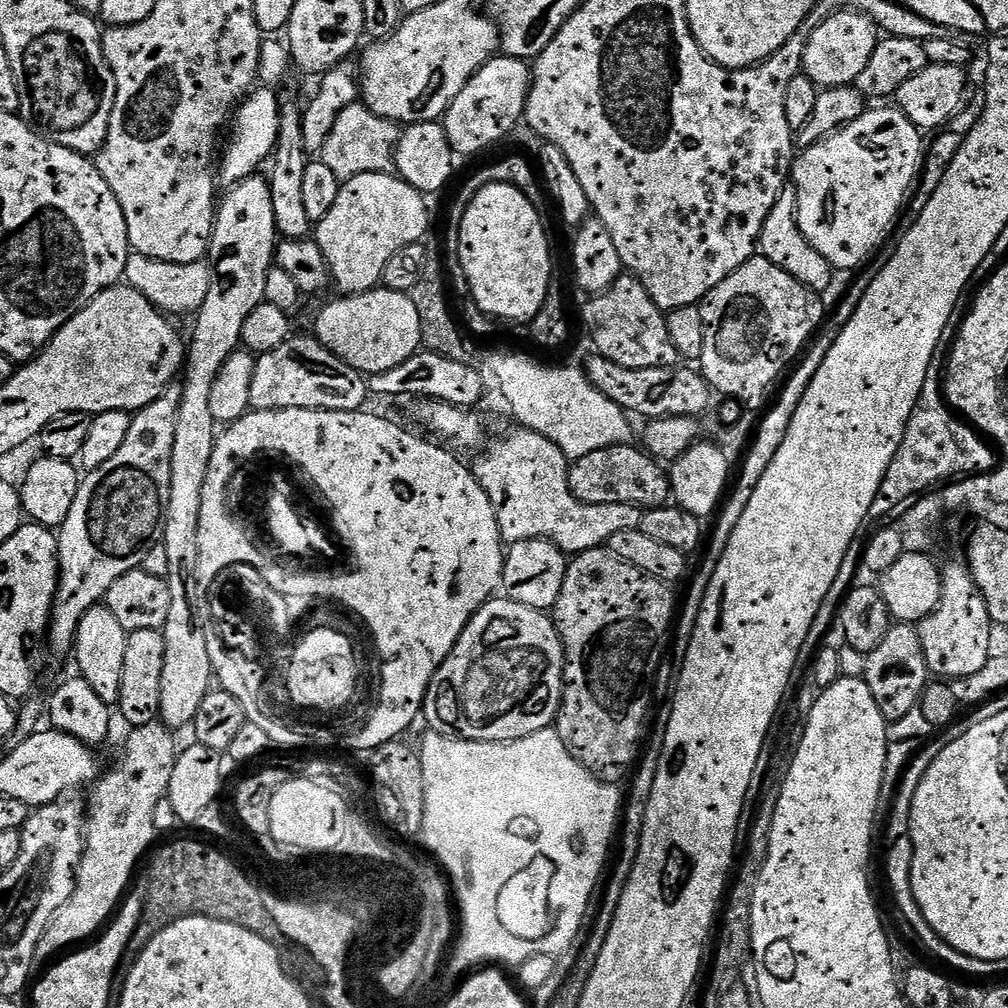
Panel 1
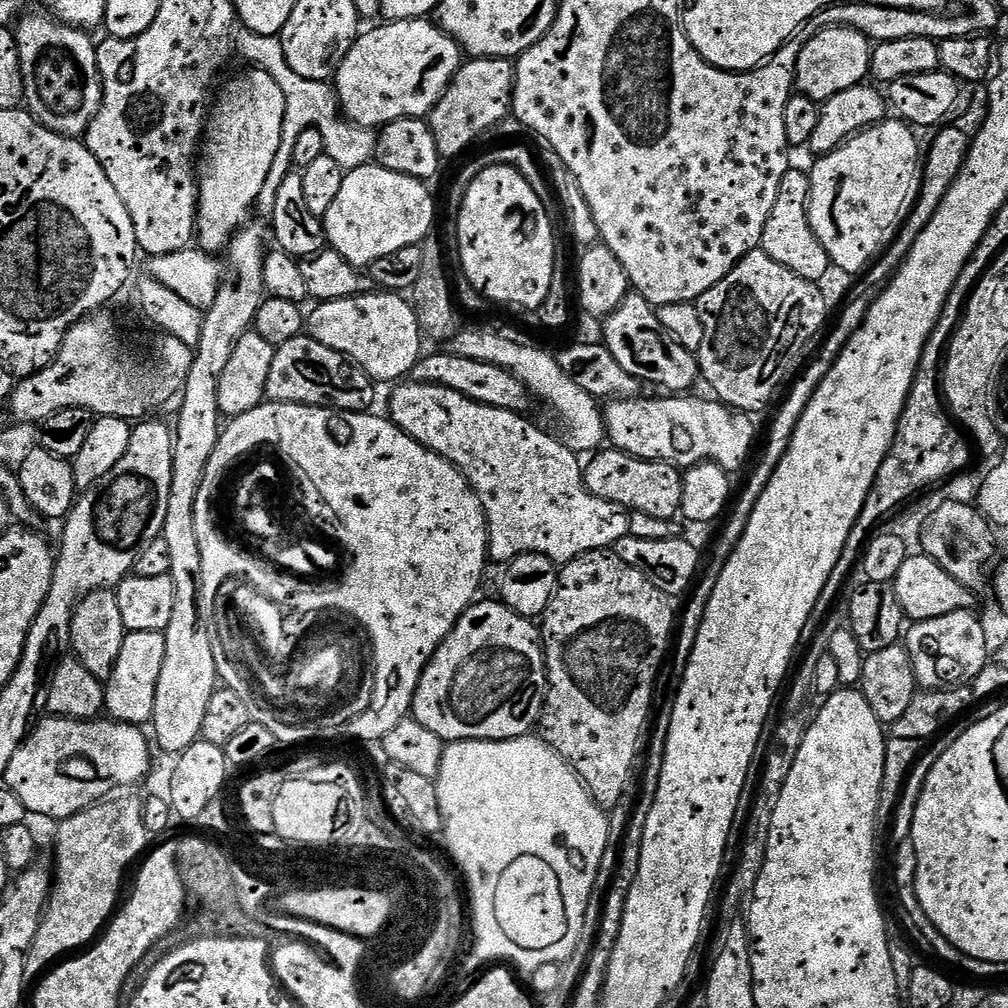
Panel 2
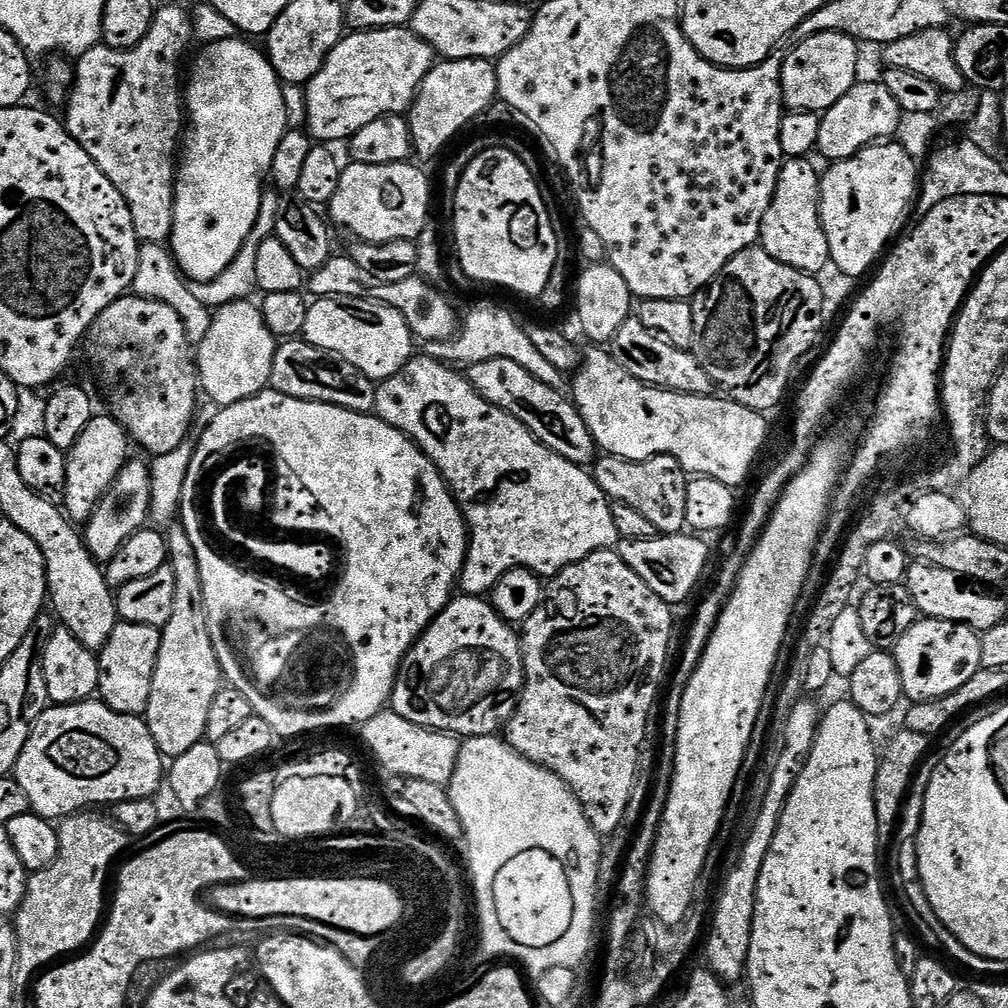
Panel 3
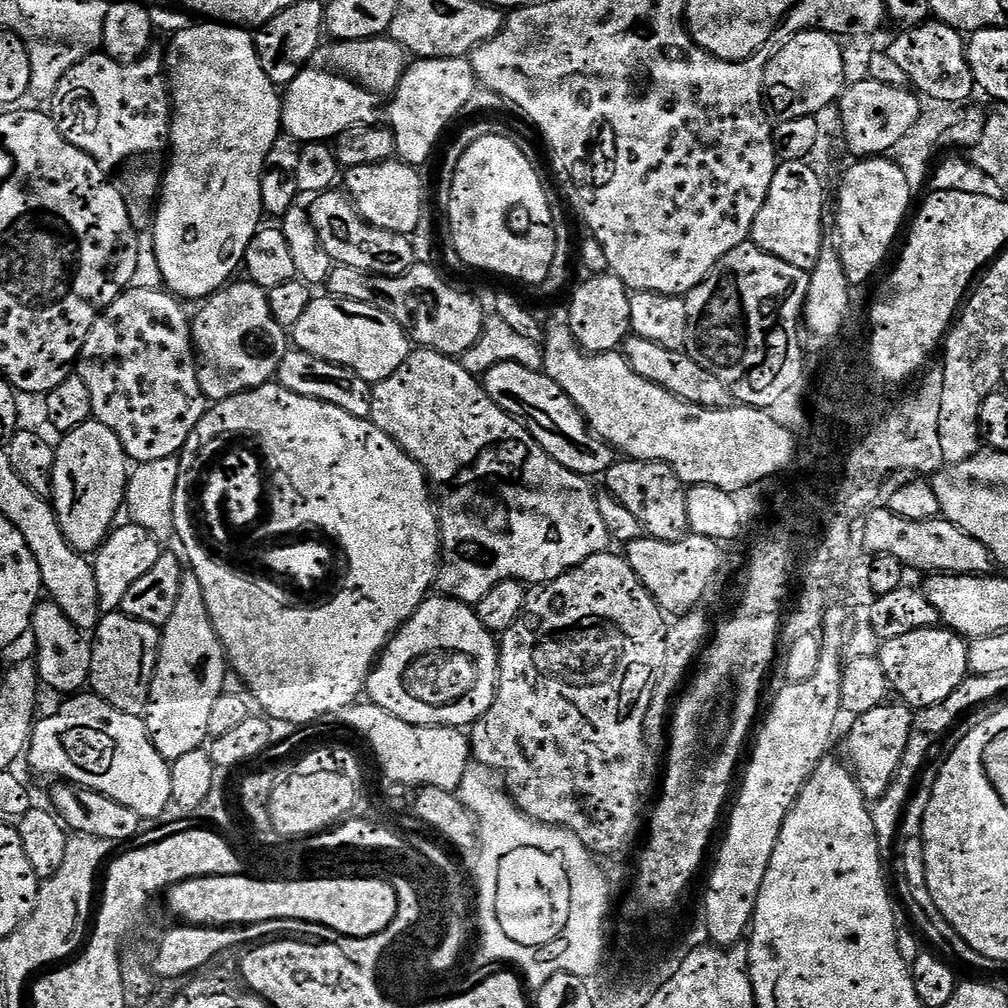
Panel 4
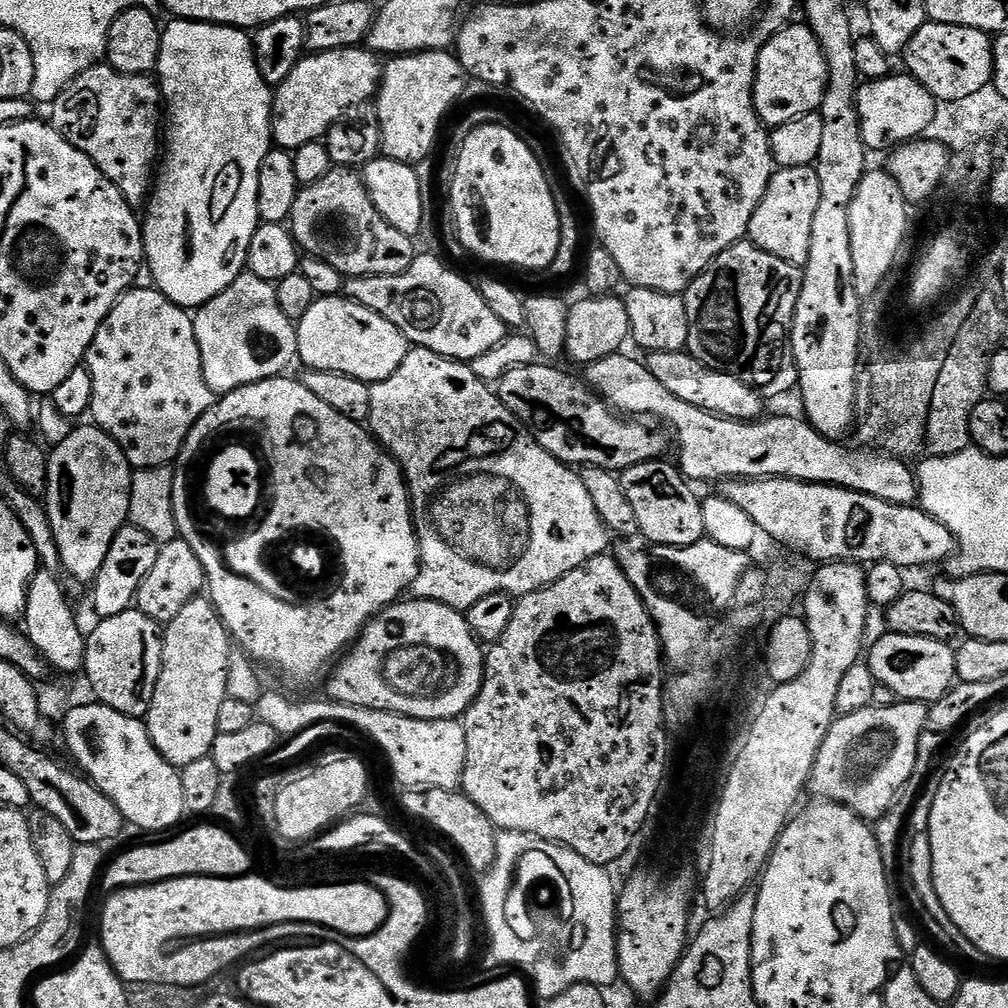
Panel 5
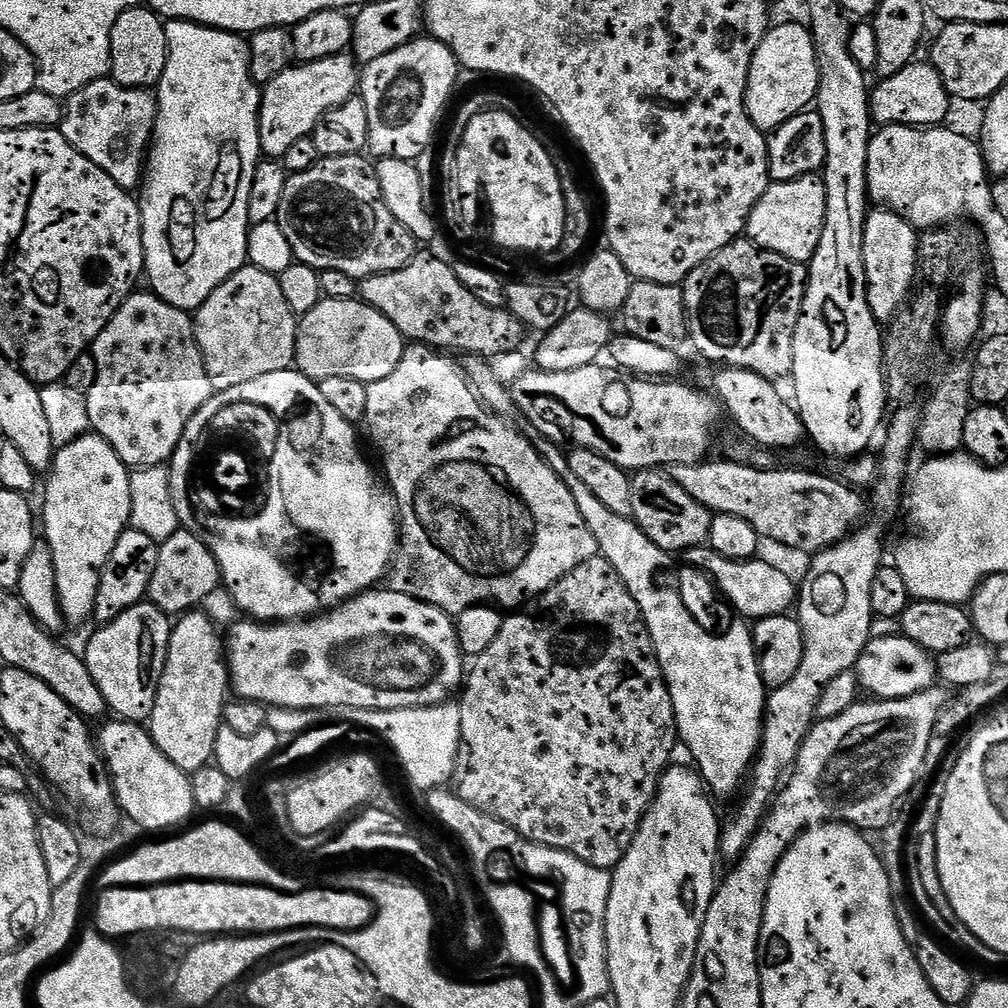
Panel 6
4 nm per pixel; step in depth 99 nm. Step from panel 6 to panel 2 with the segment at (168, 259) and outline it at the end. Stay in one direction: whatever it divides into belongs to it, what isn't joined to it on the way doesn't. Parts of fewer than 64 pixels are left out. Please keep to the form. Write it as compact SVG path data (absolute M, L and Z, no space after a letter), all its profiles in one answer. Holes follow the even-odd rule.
M253 67L252 72L244 72L241 76L236 76L224 89L219 89L220 97L215 97L214 103L210 108L210 115L206 120L206 131L202 137L202 151L198 156L198 191L196 194L196 235L194 237L195 243L199 245L204 252L208 254L217 254L216 252L223 253L227 249L228 245L231 244L233 236L240 231L242 225L245 223L244 220L248 216L248 211L251 213L256 207L256 199L262 184L266 181L267 174L270 172L271 166L274 164L274 156L278 152L279 143L282 142L283 132L283 115L286 114L286 98L283 97L282 89L278 86L277 82L271 78L268 72L262 71L262 69Z

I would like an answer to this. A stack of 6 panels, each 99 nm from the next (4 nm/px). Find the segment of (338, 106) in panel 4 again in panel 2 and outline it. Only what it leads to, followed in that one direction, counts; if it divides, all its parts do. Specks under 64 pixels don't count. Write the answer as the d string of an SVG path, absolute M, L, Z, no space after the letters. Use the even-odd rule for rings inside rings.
M428 18L380 22L372 27L376 26L361 31L336 67L334 89L339 111L353 124L373 130L403 116L427 117L460 68L460 45Z

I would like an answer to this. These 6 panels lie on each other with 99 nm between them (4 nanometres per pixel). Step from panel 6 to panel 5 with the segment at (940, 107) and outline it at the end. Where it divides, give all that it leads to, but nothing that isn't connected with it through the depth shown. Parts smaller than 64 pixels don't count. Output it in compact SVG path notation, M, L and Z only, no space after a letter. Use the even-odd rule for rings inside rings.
M889 74L880 80L870 80L861 83L856 89L856 109L860 115L862 126L862 142L869 153L876 154L883 148L895 149L897 146L909 143L927 133L930 121L934 119L937 101L912 76Z

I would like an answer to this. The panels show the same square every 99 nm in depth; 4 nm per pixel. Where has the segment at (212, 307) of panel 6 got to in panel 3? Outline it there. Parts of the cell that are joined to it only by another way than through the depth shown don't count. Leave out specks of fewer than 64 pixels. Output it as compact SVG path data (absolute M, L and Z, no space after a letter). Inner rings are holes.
M251 299L238 300L215 309L210 330L194 352L203 395L208 395L216 406L225 408L265 391L272 378L277 347L278 338L270 334L259 303Z

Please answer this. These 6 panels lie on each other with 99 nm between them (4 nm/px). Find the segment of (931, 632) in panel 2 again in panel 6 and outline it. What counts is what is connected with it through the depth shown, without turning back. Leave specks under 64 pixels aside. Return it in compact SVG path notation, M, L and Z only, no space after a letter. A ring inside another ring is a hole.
M899 634L878 636L869 640L858 658L854 671L860 680L861 689L865 693L873 692L873 697L882 700L901 700L907 696L925 692L927 688L933 687L934 681L937 679L935 659L926 650L922 650L922 646L910 642L910 638Z

